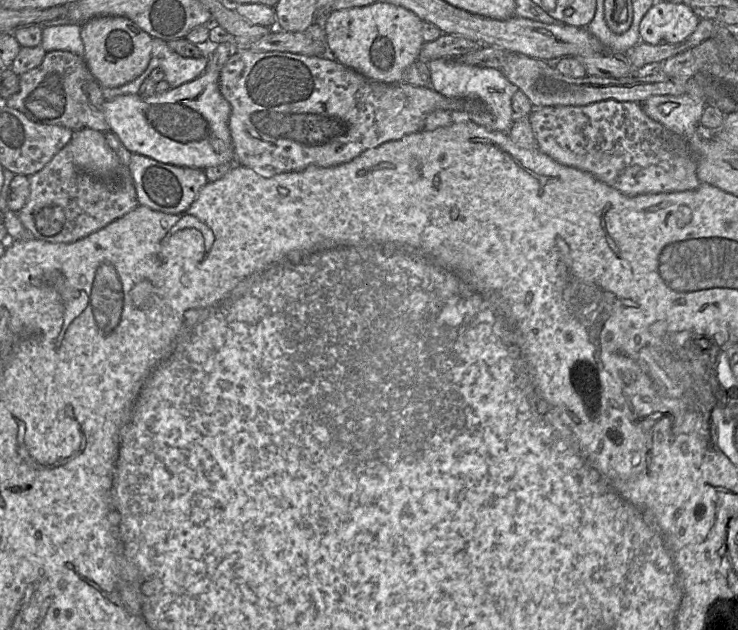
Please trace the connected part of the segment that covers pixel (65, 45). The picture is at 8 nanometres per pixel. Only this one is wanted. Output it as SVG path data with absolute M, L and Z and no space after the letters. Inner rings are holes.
M68 19L47 21L42 27L41 46L46 52L69 51L84 59L81 26Z

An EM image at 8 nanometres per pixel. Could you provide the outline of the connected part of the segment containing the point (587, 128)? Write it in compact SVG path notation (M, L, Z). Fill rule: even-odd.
M606 100L587 106L547 106L534 108L527 118L537 140L538 150L562 165L593 175L626 196L682 192L694 190L701 185L695 157L686 142L647 116L641 103Z

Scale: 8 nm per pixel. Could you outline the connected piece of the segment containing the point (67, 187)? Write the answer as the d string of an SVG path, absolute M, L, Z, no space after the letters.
M111 131L104 135L107 143L120 159L119 176L101 179L80 170L74 164L68 144L43 169L27 176L30 182L30 195L17 214L21 223L35 239L51 243L73 243L106 227L139 205L129 170L132 153Z

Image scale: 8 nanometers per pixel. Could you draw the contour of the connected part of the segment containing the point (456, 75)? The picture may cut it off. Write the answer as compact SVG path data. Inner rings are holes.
M440 58L427 63L431 74L431 87L436 92L450 98L479 101L475 105L475 111L467 113L467 117L474 123L483 127L493 126L500 129L500 125L506 125L508 119L515 120L511 99L519 89L499 69L468 65L454 58Z

